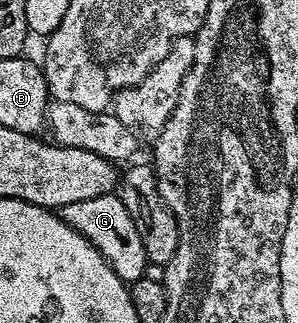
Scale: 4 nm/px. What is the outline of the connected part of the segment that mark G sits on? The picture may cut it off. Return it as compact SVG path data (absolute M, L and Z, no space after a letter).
M114 193L96 199L84 199L81 203L68 203L61 209L60 216L68 227L75 229L92 247L98 249L121 281L133 283L147 276L148 262L140 231L136 231L136 223L132 223L128 207L124 207L122 200Z

